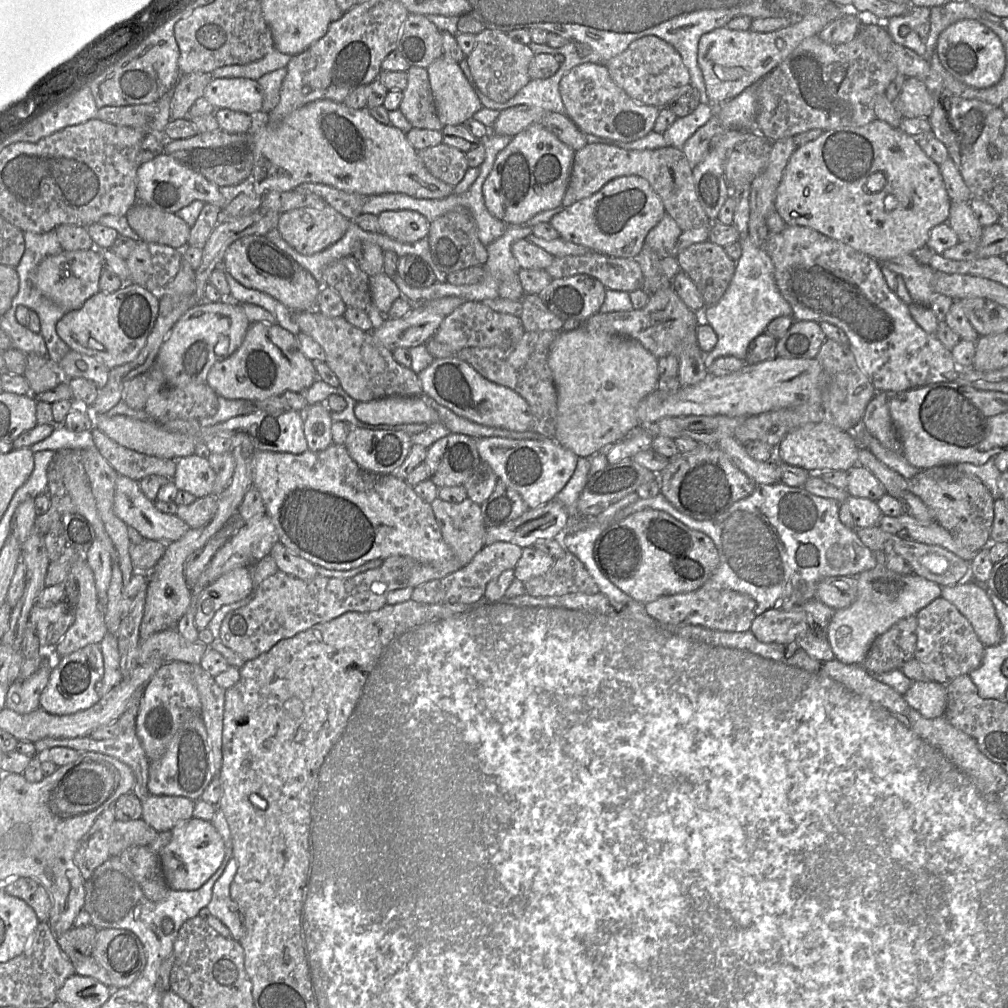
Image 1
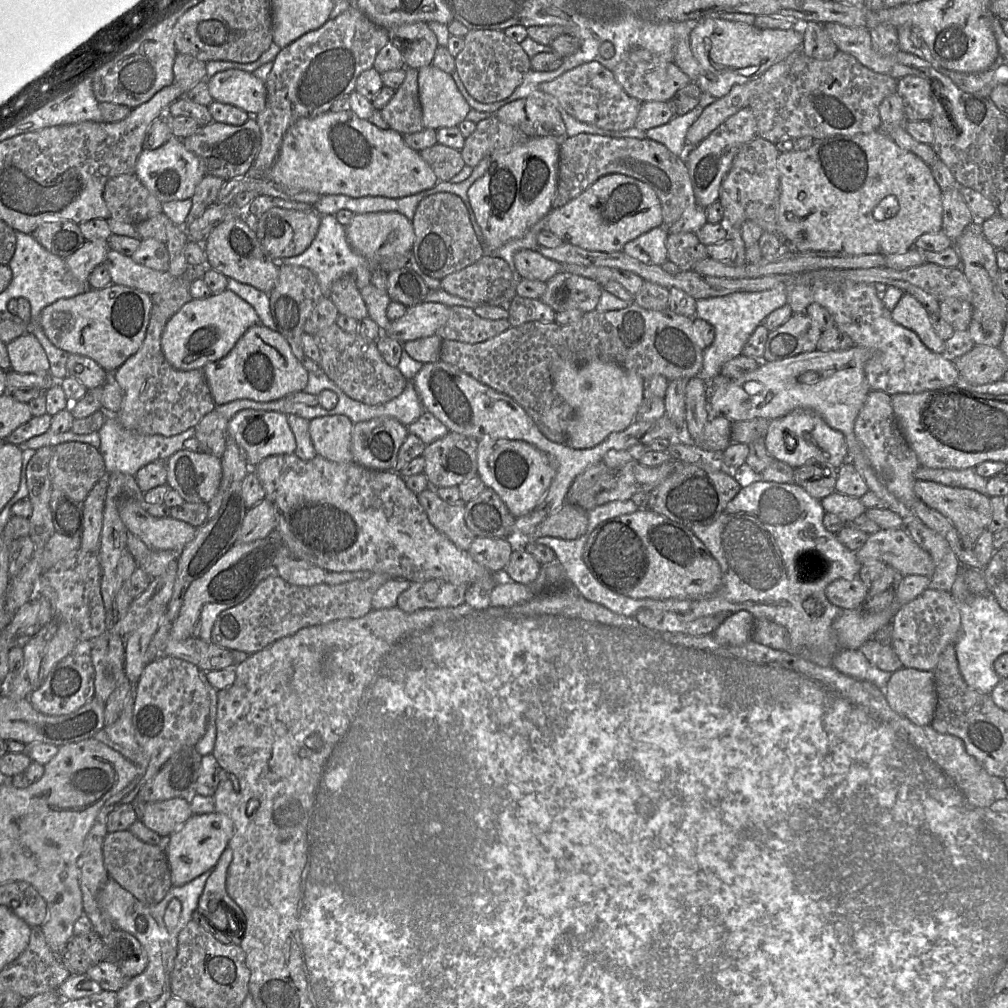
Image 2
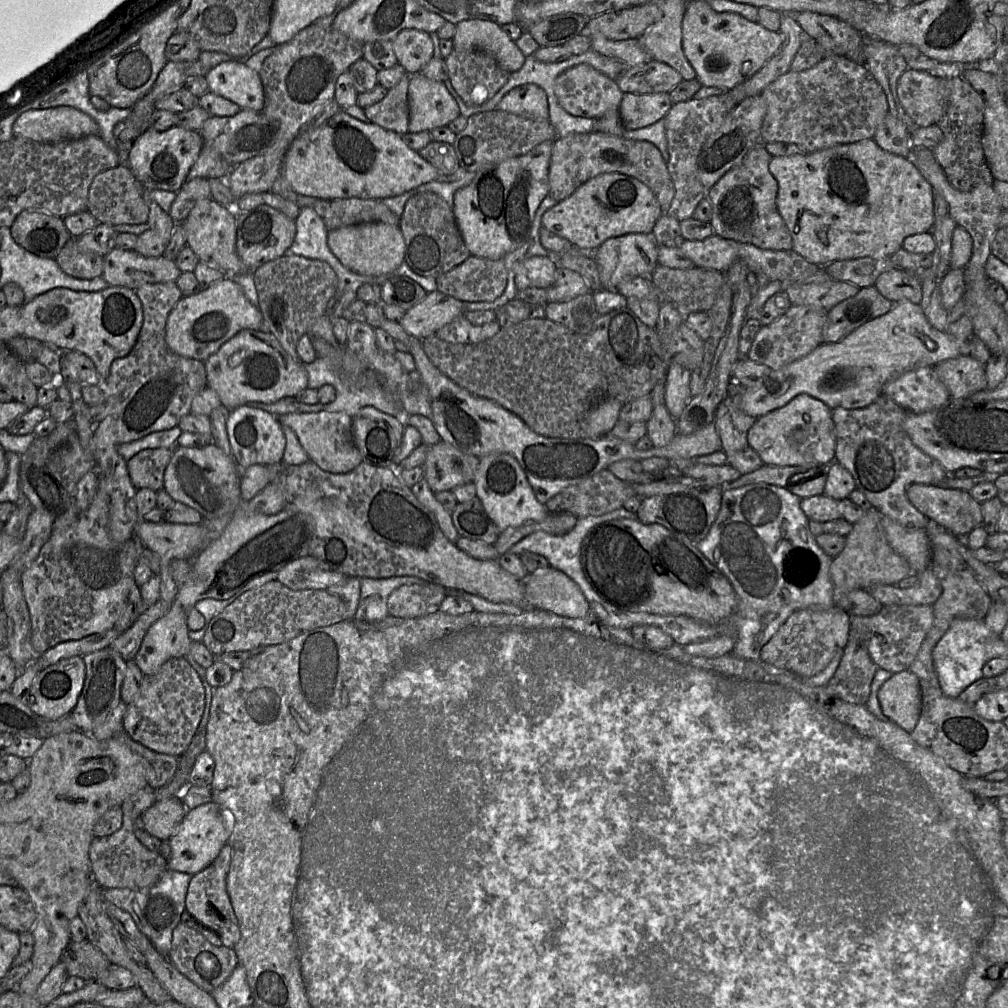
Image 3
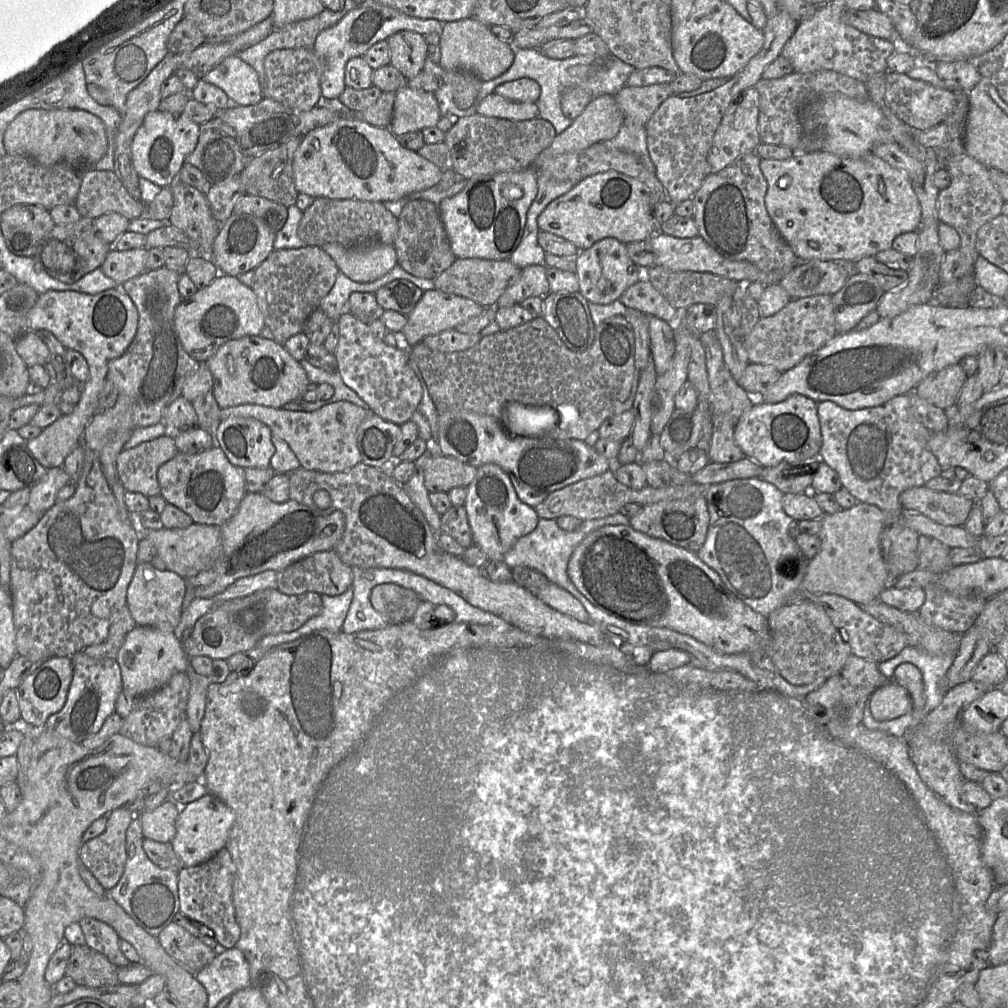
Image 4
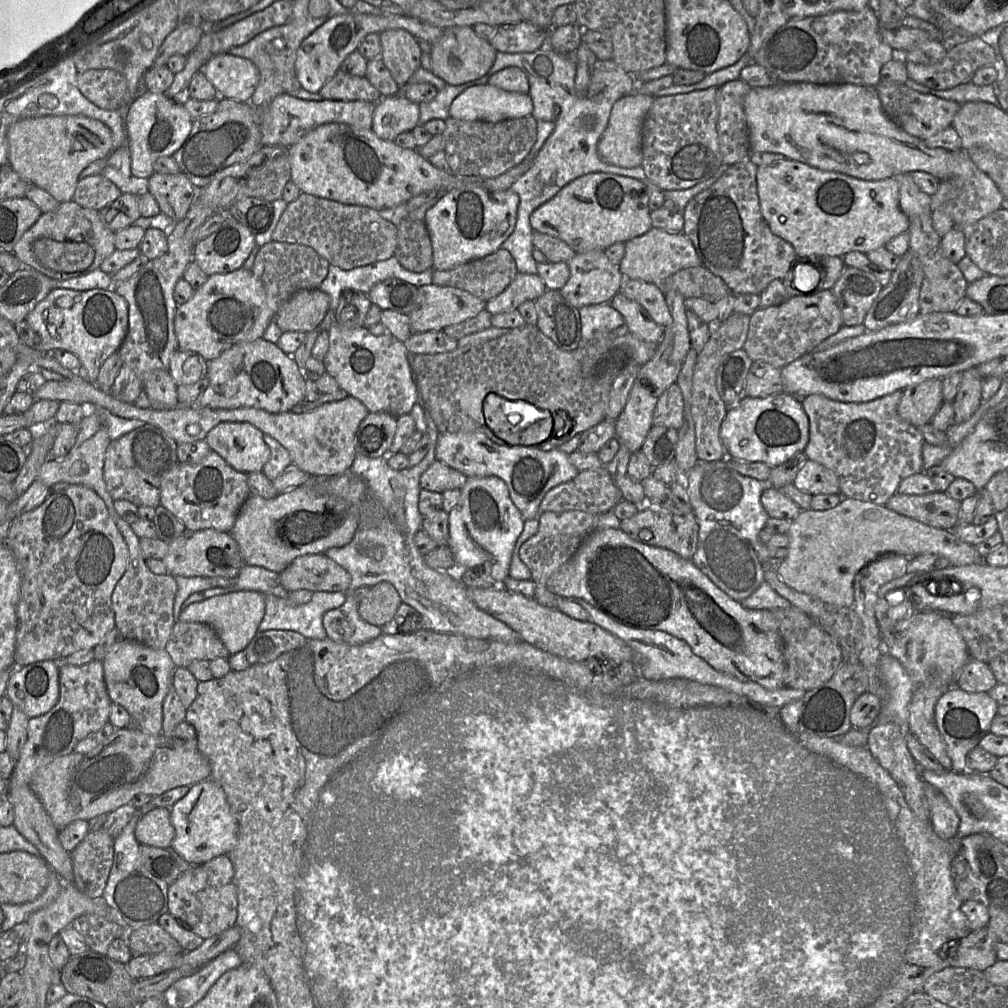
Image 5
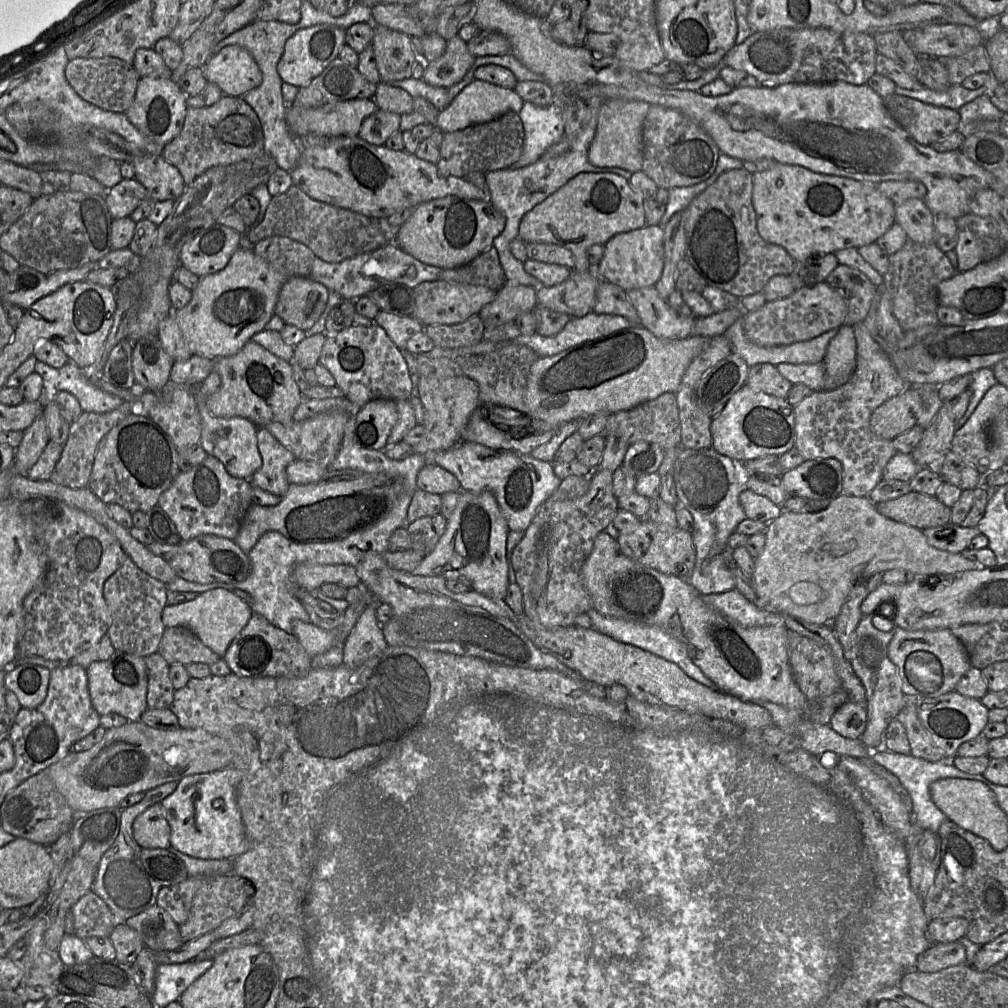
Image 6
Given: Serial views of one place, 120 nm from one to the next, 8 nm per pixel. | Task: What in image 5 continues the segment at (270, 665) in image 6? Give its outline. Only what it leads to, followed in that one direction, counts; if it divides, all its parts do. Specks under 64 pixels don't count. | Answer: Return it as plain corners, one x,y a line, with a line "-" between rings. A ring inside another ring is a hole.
289,630
258,631
245,649
228,658
231,670
244,671
254,665
269,663
283,653
302,647
308,639
298,632

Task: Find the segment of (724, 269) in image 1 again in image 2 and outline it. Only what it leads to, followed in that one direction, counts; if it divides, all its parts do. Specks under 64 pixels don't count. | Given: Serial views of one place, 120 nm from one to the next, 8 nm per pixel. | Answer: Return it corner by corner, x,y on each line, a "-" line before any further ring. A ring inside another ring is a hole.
695,232
669,233
666,239
668,260
681,271
693,270
693,266
708,257
706,245
701,243

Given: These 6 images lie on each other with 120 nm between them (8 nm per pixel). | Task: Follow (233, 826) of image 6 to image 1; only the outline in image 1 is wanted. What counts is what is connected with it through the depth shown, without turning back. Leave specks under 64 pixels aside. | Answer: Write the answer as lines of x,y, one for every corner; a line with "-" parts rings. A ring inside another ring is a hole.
191,817
172,829
170,841
160,852
160,862
167,885
172,890
199,889
221,866
225,845
211,821

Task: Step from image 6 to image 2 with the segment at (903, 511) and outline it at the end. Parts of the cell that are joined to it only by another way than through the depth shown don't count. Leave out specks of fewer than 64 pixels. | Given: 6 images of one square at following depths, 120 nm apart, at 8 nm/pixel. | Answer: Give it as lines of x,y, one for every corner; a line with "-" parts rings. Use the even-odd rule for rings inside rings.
915,481
914,493
919,501
945,517
957,531
964,547
973,549
992,519
991,497
971,489
950,487
931,481

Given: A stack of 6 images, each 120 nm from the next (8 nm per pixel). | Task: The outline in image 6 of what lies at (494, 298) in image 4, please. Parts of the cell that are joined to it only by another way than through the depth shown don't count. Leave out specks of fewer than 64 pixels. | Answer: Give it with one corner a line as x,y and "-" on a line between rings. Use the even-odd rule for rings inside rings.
494,247
487,249
466,265
454,269
443,269
439,280
485,286
496,292
507,284
498,252

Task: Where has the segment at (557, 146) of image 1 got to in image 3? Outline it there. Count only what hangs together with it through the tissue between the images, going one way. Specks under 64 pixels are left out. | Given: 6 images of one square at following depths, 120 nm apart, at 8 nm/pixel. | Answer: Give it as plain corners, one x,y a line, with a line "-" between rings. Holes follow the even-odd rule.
547,140
525,155
480,168
469,185
453,198
453,213
471,255
493,260
523,245
528,239
536,211
549,194
549,163
554,140

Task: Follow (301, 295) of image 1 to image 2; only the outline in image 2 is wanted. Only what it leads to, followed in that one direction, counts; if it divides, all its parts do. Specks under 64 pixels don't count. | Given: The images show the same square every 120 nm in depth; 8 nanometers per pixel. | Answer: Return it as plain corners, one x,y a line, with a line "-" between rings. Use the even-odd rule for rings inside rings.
233,218
225,220
217,225
203,242
207,265
224,274
227,278
233,278
241,283
251,285
258,290
269,294
275,287
279,276
279,262
273,260
264,250
255,231
249,226
249,220

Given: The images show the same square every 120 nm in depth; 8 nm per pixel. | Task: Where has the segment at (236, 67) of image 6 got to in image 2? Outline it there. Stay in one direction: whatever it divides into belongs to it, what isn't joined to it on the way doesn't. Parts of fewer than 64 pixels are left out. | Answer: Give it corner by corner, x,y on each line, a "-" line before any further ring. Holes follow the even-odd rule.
238,69
218,72
208,79
208,90
215,101
234,105
257,118
266,107
265,83
253,73

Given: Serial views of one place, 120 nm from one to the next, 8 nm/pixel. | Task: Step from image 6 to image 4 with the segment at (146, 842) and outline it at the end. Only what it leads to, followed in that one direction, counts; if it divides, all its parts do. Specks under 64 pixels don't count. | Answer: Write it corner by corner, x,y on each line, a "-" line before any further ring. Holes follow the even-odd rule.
167,800
157,808
139,815
144,838
161,843
171,842
176,834
176,821
181,806

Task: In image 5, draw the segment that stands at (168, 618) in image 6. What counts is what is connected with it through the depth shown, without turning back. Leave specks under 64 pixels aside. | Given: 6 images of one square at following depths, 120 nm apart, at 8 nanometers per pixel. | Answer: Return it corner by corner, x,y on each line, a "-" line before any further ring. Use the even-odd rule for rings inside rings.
237,591
213,596
201,602
192,603
182,609
180,622
199,622
210,625
230,652
242,651
254,638
265,614
265,595
257,591

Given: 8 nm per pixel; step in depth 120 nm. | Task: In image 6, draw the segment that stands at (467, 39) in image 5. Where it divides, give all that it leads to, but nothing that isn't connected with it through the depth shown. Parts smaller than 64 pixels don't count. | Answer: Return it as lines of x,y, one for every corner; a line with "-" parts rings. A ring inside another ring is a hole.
455,35
447,41
442,56
427,64
422,80
431,86
448,88
464,78
475,58
468,51
467,42

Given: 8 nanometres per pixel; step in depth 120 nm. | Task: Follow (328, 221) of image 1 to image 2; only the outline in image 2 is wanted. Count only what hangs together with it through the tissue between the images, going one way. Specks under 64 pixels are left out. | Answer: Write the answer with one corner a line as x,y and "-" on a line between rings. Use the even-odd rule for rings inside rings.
274,207
257,217
255,233
267,254
279,262
309,248
318,232
321,216
316,211

